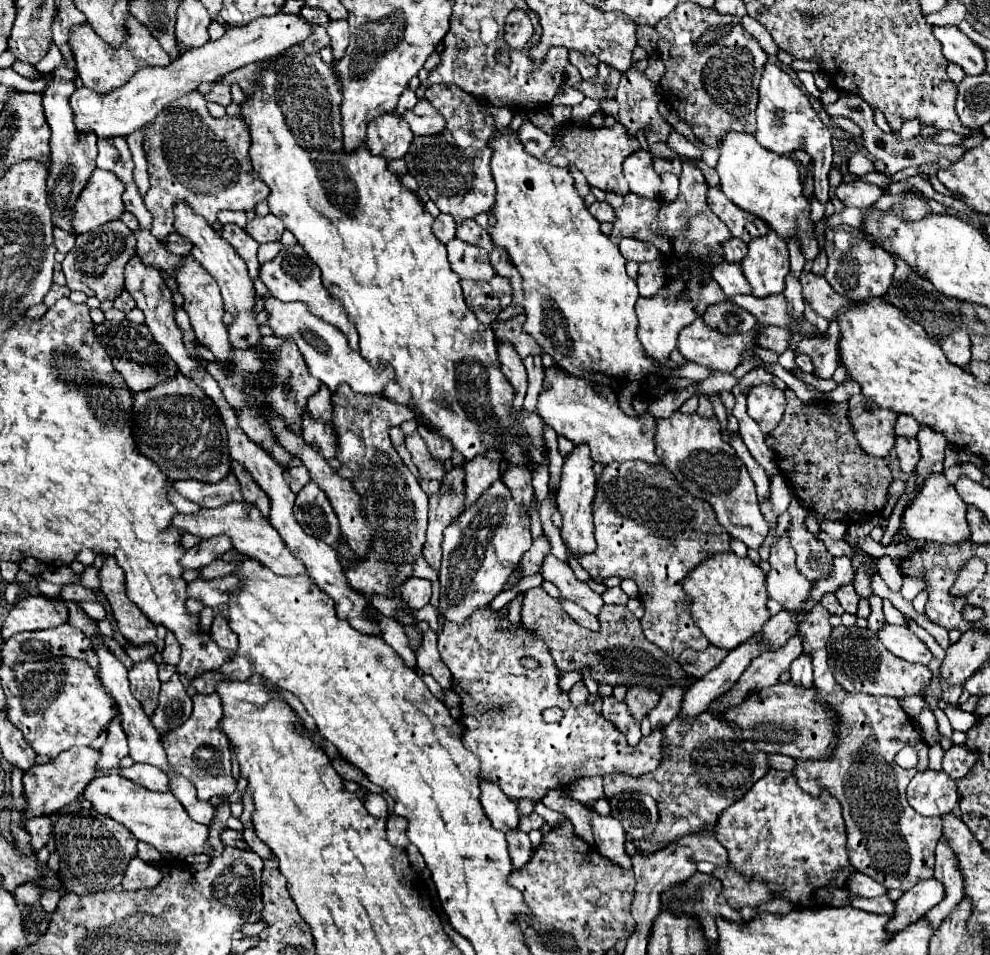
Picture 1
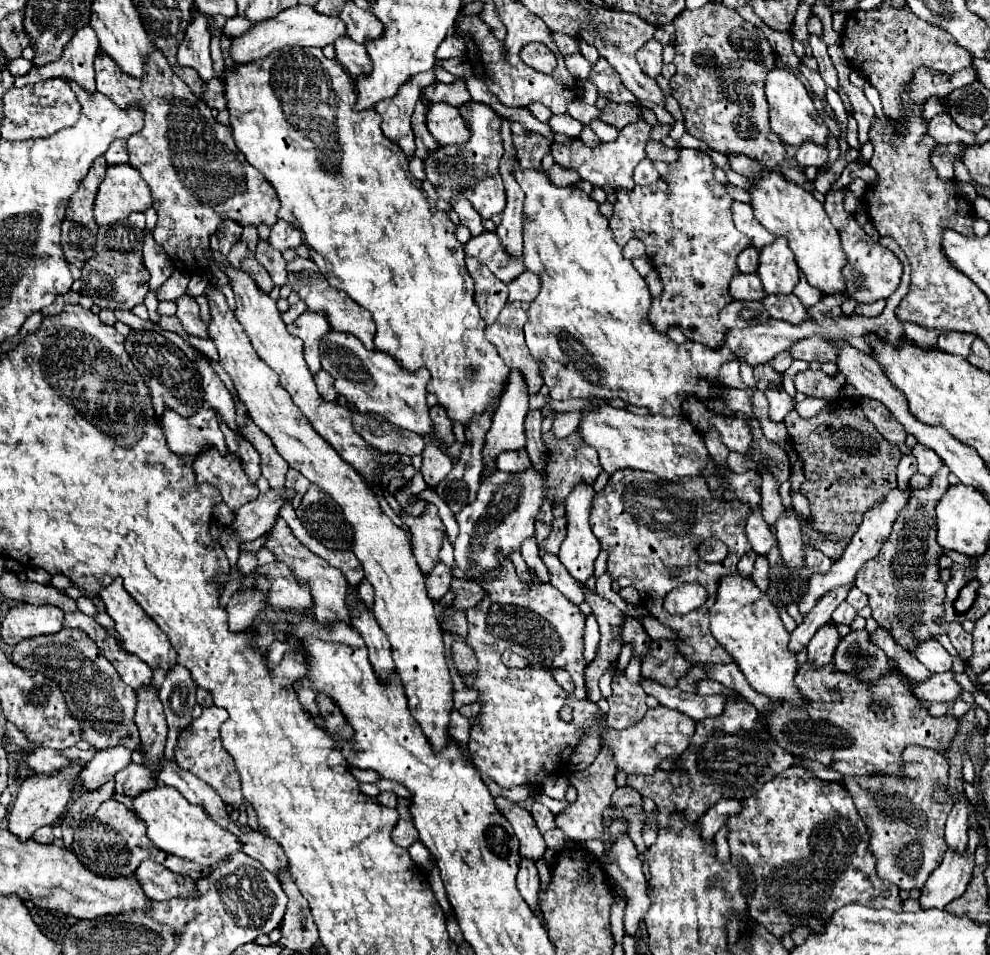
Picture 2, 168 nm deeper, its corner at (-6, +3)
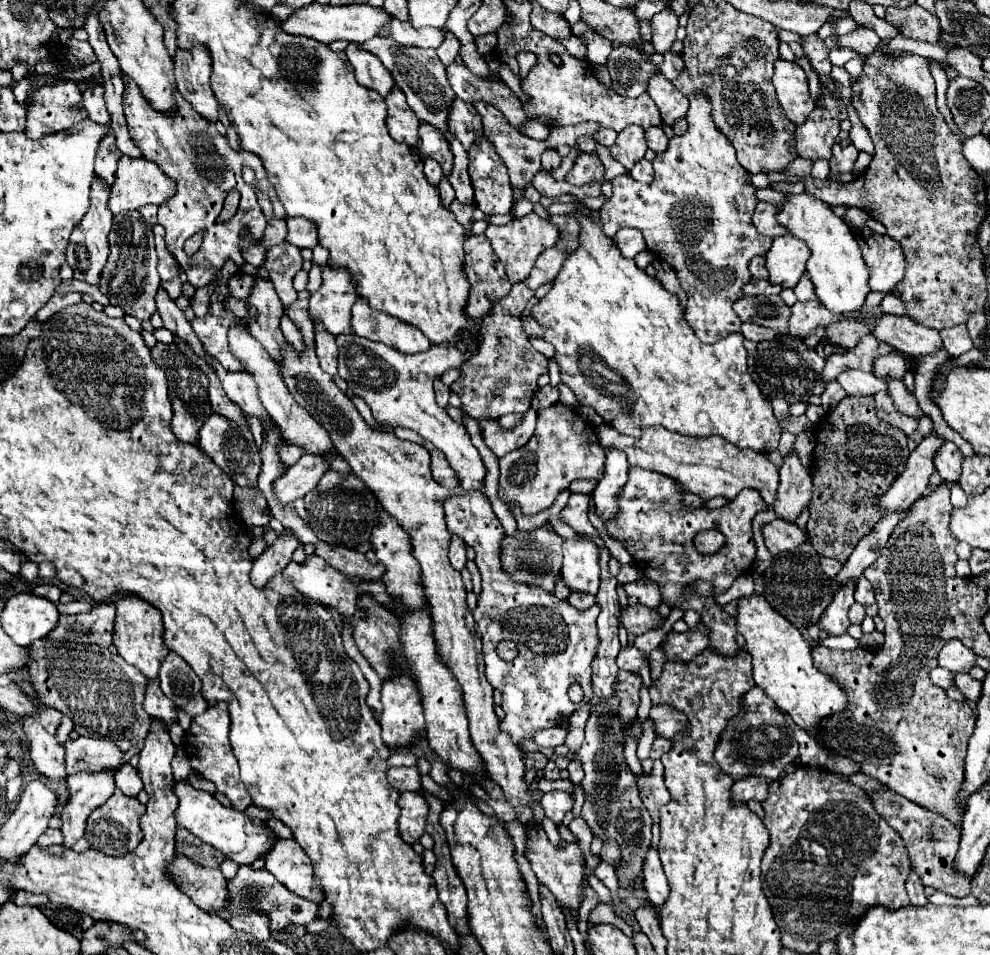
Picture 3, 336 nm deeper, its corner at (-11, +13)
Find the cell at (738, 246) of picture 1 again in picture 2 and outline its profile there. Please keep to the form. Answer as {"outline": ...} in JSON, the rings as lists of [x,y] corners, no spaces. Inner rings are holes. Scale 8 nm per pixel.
{"outline":[[[748,247],[746,251],[742,251],[742,255],[738,255],[738,269],[742,273],[756,273],[756,269],[758,269],[758,251],[754,247]]]}

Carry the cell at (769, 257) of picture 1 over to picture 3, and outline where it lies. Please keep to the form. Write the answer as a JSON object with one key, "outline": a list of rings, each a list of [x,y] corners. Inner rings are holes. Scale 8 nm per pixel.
{"outline":[[[781,235],[773,239],[769,253],[765,255],[765,265],[769,271],[769,281],[781,287],[795,287],[805,273],[805,263],[809,257],[807,245],[793,235]]]}

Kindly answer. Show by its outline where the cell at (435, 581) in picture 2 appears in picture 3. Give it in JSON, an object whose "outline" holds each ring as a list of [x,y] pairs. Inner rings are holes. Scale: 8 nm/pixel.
{"outline":[[[453,535],[453,539],[451,539],[449,561],[451,561],[451,567],[457,569],[457,571],[461,571],[465,567],[465,561],[467,561],[467,557],[465,557],[465,541],[461,537],[457,537],[457,535]]]}

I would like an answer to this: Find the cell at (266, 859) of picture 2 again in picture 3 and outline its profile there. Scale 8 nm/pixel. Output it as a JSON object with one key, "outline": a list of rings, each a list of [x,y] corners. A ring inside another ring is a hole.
{"outline":[[[277,839],[265,857],[265,867],[295,895],[321,903],[323,891],[311,879],[311,861],[293,839]]]}

